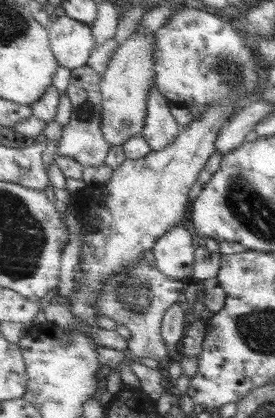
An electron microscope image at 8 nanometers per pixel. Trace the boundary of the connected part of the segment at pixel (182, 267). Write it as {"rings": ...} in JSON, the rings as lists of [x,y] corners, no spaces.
{"rings":[[[184,224],[173,227],[156,243],[156,266],[177,280],[194,281],[197,258],[195,237]]]}

